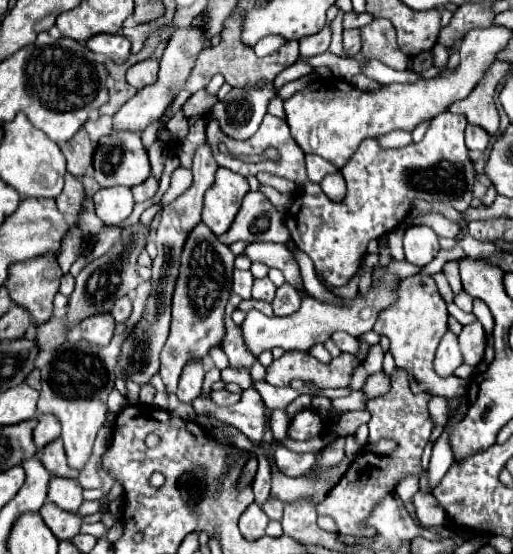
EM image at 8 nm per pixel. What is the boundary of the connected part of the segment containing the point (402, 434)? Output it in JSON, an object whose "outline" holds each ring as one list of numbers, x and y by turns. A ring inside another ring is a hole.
{"outline":[[397,369,395,375,391,375,391,391,383,397,377,397,369,401,369,411,373,413,369,421,369,443,367,449,349,465,347,473,341,477,341,481,327,493,327,497,317,505,317,513,329,515,337,523,337,531,341,535,353,535,353,537,376,536,375,529,361,527,361,521,369,517,373,507,395,489,395,485,405,475,421,475,421,453,425,445,429,443,433,421,427,411,431,395,413,395,409,391,407,373],[379,439,395,439,397,451,391,455,375,455,371,451,371,445]]}

